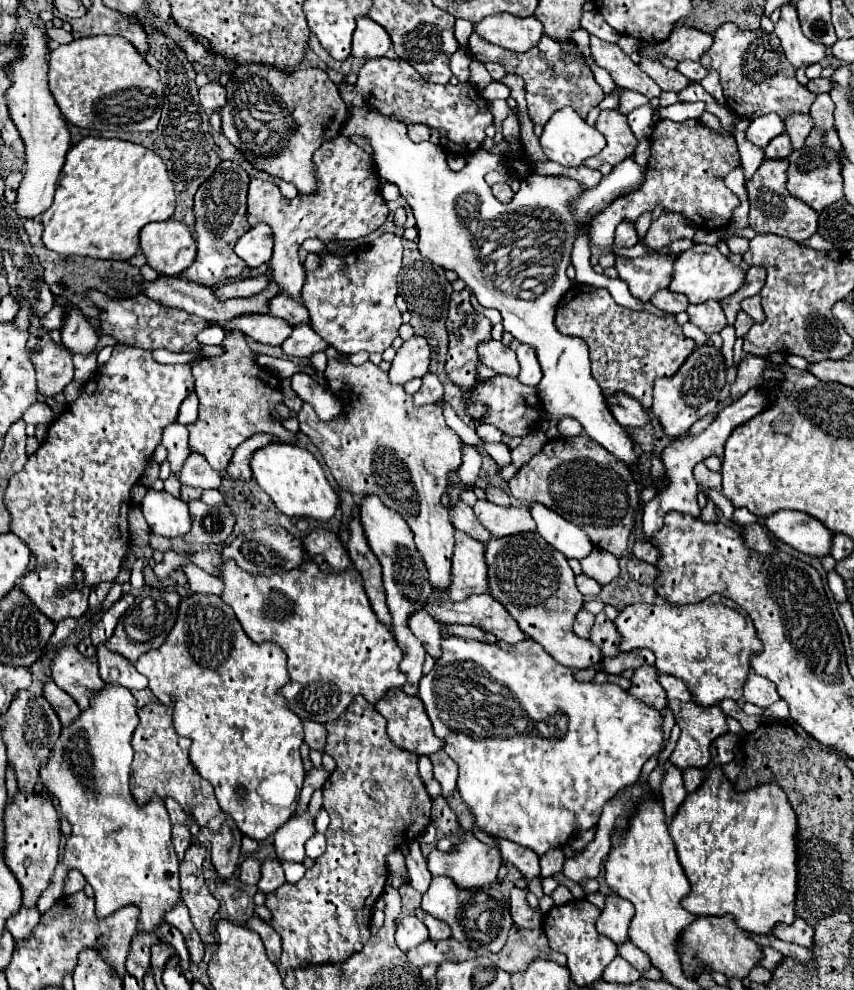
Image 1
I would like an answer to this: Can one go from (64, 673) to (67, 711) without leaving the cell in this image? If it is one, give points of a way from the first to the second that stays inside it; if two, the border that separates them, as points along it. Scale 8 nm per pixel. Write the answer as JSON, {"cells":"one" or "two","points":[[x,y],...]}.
{"cells":"two","points":[[52,678],[53,681],[64,692],[70,694],[70,696],[76,701],[76,704],[78,704],[78,706],[80,707],[81,711]]}

